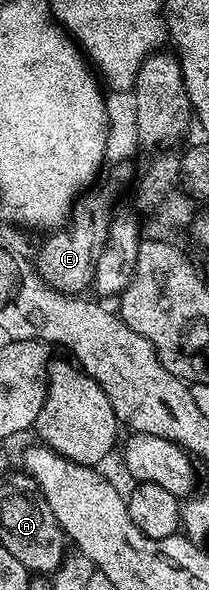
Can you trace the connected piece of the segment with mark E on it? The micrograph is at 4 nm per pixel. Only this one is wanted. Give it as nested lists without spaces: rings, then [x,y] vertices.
[[[111,170],[94,184],[93,188],[82,192],[71,207],[71,217],[68,225],[61,230],[52,232],[43,247],[37,253],[33,266],[39,276],[55,288],[66,294],[82,294],[86,287],[90,288],[95,278],[98,257],[108,241],[111,223],[115,218],[113,207],[119,195],[125,193],[136,180],[137,175],[127,175],[127,179],[111,179]]]

